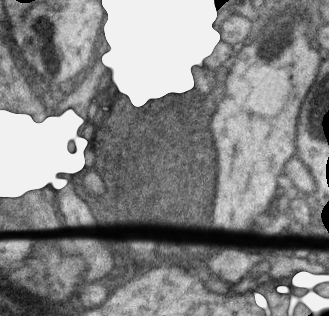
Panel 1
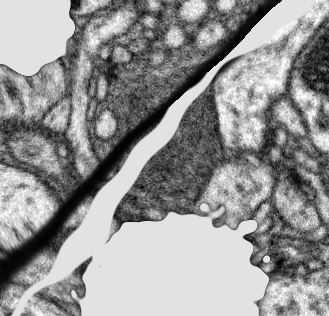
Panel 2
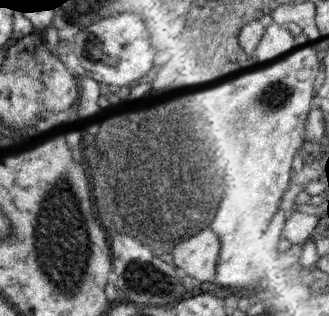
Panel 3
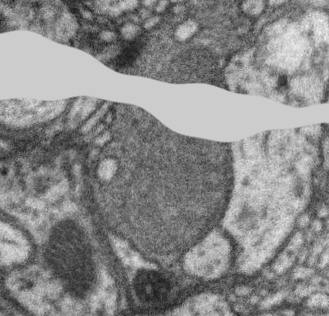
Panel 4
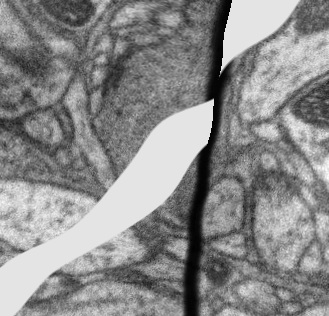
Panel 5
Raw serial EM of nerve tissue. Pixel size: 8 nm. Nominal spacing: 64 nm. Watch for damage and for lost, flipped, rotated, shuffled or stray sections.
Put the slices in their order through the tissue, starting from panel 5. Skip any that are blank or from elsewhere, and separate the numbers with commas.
5, 2, 1, 4, 3

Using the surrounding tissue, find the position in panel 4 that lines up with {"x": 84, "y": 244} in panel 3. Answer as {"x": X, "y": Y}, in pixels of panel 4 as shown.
{"x": 99, "y": 264}

